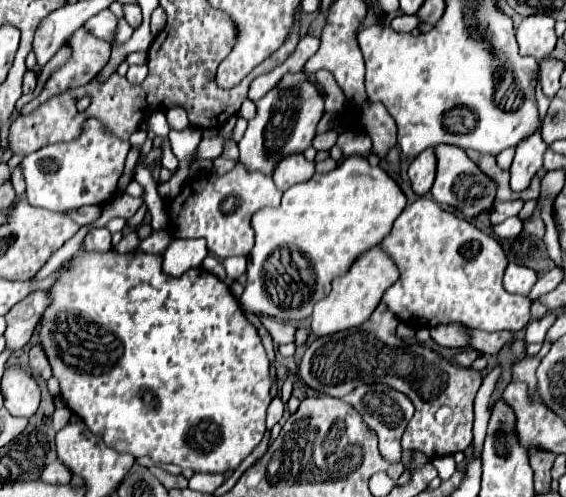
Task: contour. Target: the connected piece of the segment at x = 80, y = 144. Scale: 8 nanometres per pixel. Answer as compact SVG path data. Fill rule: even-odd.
M87 119L83 123L81 137L77 137L75 141L47 145L23 159L23 175L27 181L25 195L29 205L67 213L83 205L109 203L117 195L129 149L129 141L119 141L115 135L107 133L101 121Z

